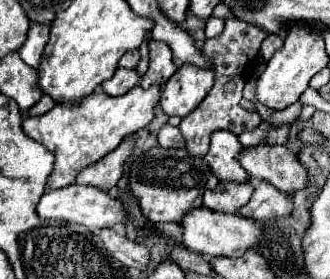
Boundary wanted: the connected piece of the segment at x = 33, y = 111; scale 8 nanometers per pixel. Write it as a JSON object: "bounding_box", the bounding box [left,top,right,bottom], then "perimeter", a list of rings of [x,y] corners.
{"bounding_box":[26,96,54,116],"perimeter":[[[42,96],[38,104],[34,104],[26,114],[28,116],[40,116],[40,114],[46,114],[50,108],[54,108],[54,100],[50,100],[50,96]]]}

